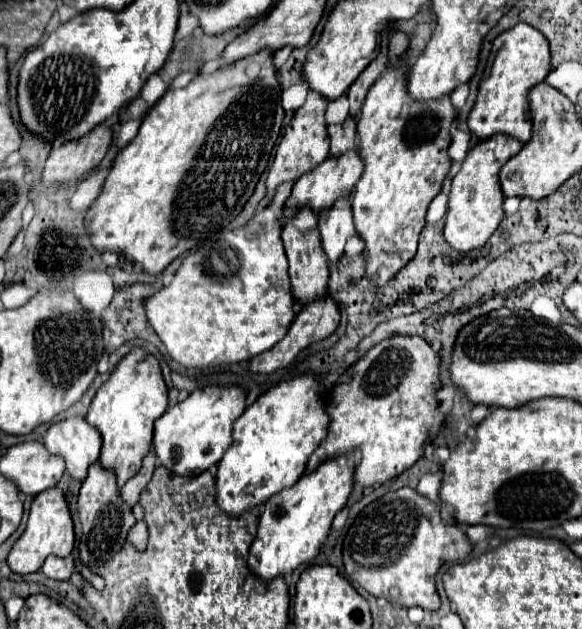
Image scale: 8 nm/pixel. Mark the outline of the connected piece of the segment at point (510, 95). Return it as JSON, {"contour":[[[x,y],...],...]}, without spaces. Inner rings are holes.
{"contour":[[[517,23],[493,41],[493,49],[499,51],[489,59],[467,125],[471,133],[475,133],[479,139],[489,139],[495,133],[507,133],[527,143],[533,129],[529,113],[529,89],[545,81],[547,73],[551,71],[549,41],[539,29],[527,23]]]}

